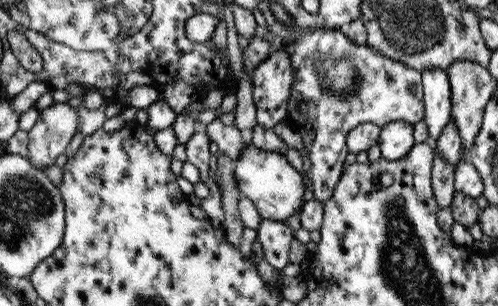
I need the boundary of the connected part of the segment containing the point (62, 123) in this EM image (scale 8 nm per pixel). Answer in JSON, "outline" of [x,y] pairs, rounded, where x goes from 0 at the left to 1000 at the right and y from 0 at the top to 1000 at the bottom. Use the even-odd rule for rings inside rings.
{"outline":[[[106,333],[88,359],[80,359],[80,376],[68,412],[56,431],[56,529],[68,539],[70,552],[84,556],[92,546],[108,542],[120,507],[131,500],[145,448],[157,428],[155,353],[147,353],[133,333]]]}

